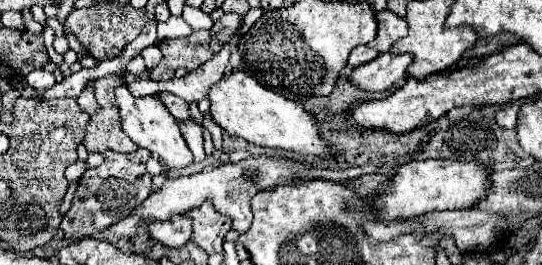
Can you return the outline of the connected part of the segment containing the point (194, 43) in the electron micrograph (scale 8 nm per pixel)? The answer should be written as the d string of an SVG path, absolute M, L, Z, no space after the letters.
M196 31L184 39L166 39L160 43L160 49L164 55L162 61L148 71L152 81L174 79L178 67L194 71L214 55L210 49L210 31Z

